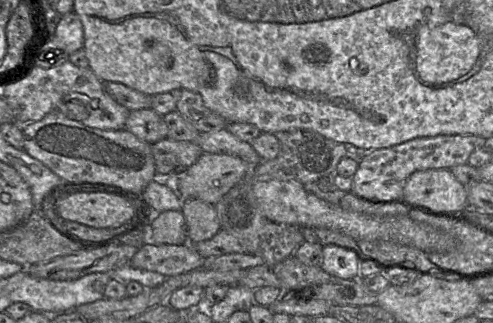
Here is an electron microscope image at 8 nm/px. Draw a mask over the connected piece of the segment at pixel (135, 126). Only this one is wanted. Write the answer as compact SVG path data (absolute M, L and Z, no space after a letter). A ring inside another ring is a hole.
M150 108L130 111L124 129L149 144L167 138L168 131L163 116Z

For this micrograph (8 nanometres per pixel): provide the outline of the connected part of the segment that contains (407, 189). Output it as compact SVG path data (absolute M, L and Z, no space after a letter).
M429 169L411 174L404 186L402 201L427 212L457 213L469 208L467 187L459 182L449 169Z

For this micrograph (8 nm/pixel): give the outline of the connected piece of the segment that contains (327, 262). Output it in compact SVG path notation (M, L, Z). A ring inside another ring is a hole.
M337 245L323 247L320 267L328 274L342 279L359 279L359 265L363 261L358 254Z

